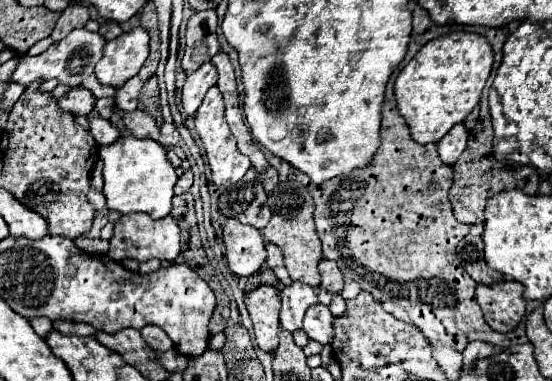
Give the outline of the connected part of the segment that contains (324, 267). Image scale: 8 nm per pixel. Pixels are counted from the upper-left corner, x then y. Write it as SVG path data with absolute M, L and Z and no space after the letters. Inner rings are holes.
M323 260L319 270L321 270L323 284L317 288L317 296L319 296L321 304L329 306L333 294L341 294L341 290L343 290L343 274L339 272L337 264L333 264L331 260Z

